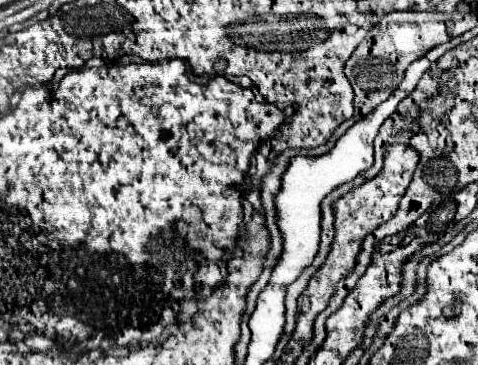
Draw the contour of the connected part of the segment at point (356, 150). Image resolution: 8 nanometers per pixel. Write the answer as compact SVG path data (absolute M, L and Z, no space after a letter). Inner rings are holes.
M451 39L439 47L433 47L425 57L417 59L407 71L405 71L405 79L403 83L393 91L391 99L387 99L385 103L381 103L377 109L373 109L361 123L357 123L355 127L351 127L339 141L337 145L319 157L293 157L289 167L291 171L295 171L295 223L291 223L291 239L303 239L303 241L311 241L311 259L315 259L317 251L319 251L319 241L321 241L321 201L335 191L339 185L353 181L357 175L363 175L371 165L373 165L373 141L377 137L379 127L383 125L383 121L397 109L399 101L403 101L417 85L417 81L421 79L421 75L429 69L431 63L435 63L445 51L453 49L459 43L459 39Z

